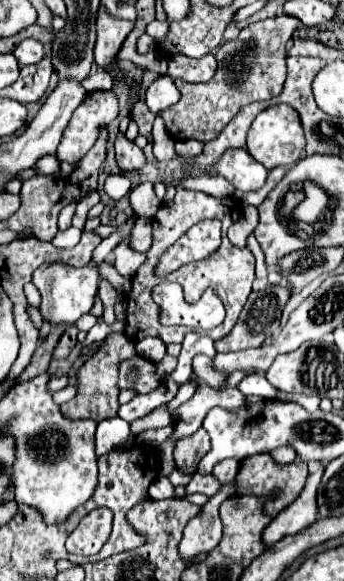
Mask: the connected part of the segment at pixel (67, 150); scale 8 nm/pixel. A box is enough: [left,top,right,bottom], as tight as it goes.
[57,90,119,164]

